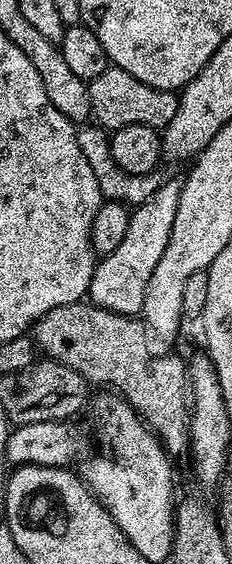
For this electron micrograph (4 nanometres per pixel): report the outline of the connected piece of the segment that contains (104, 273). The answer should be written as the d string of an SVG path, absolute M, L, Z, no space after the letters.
M164 180L157 191L153 191L153 195L145 199L145 203L131 209L125 239L121 239L115 250L98 258L93 279L87 288L90 304L126 317L142 314L145 287L169 243L169 231L173 231L173 219L177 215L177 203L181 199L182 190L182 184L178 180Z

